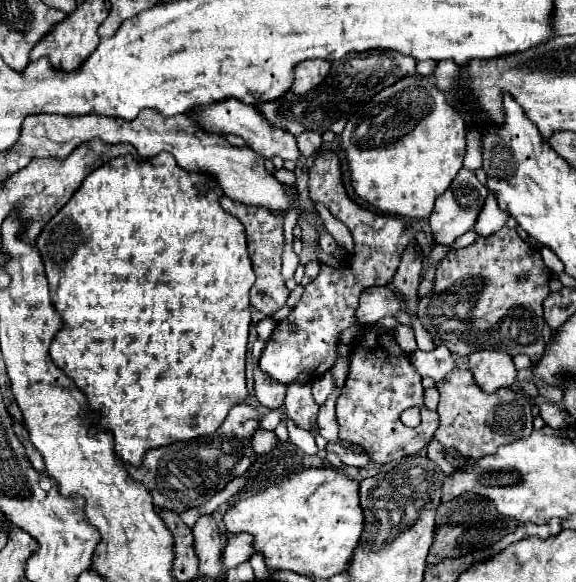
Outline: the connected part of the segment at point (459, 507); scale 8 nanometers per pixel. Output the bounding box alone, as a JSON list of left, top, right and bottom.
[427,494,511,564]

